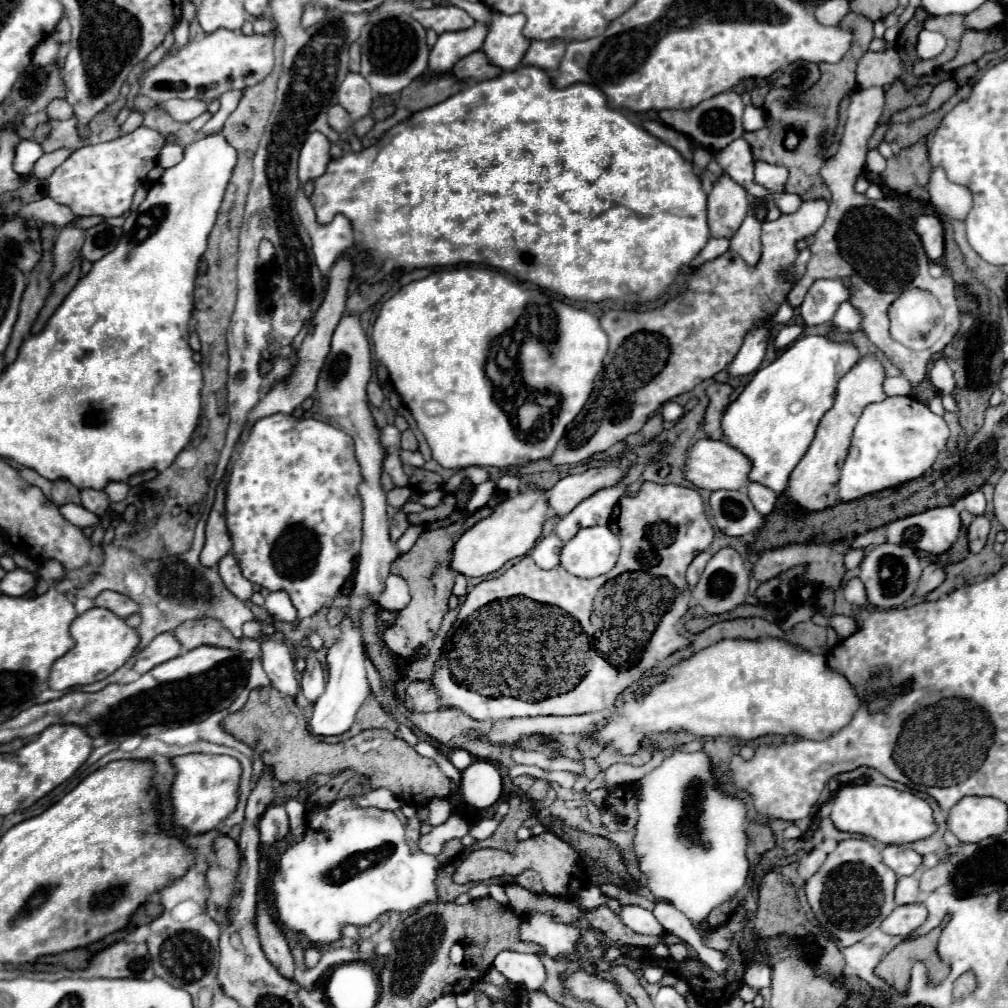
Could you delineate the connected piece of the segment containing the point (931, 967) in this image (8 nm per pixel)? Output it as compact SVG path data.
M948 917L936 927L932 929L928 935L924 937L912 937L904 943L900 943L898 947L894 947L876 967L876 975L880 979L884 979L888 985L892 985L894 989L898 989L898 993L906 993L908 981L910 981L910 969L916 961L926 963L928 967L928 981L930 983L940 983L948 977L948 967L944 967L938 959L936 953L936 943L938 937L942 933L942 929L946 927Z

